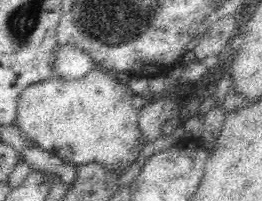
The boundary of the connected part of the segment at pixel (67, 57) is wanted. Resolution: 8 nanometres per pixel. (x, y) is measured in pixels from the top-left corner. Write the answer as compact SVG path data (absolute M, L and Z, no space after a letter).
M63 45L56 50L52 65L53 75L63 79L76 79L85 76L95 68L94 60L75 45Z

